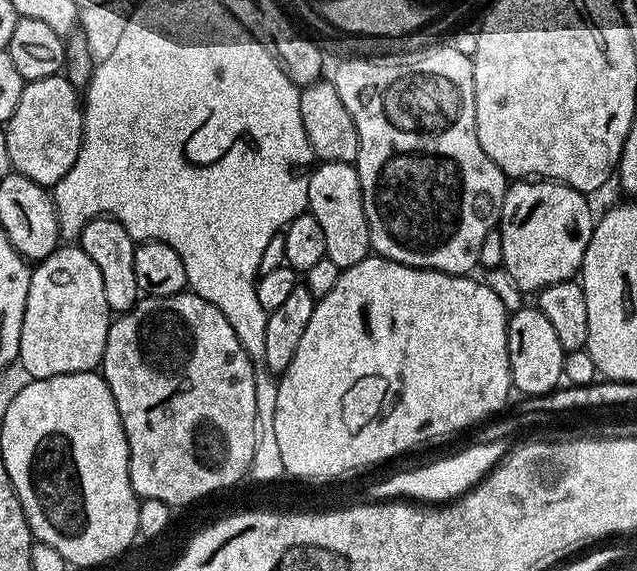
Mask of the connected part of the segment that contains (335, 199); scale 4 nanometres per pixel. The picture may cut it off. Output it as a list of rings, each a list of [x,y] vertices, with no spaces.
[[[320,162],[308,175],[308,209],[307,213],[318,220],[322,227],[322,236],[326,236],[326,252],[324,256],[329,258],[336,266],[347,268],[358,264],[363,258],[369,257],[372,250],[372,241],[368,231],[366,220],[366,208],[362,204],[362,188],[358,180],[358,172],[355,165],[350,162]]]

